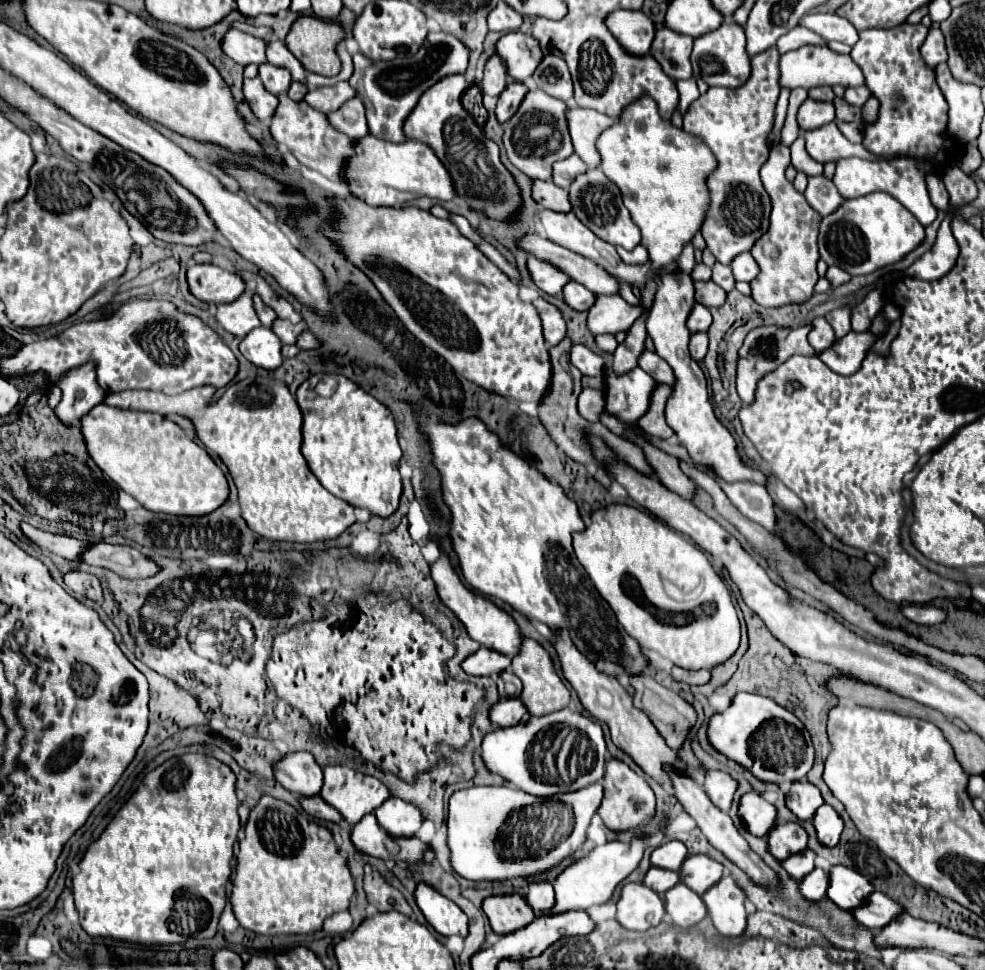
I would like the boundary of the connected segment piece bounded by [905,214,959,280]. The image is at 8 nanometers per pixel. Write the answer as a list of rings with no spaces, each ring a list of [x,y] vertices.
[[[947,214],[947,218],[941,222],[937,240],[931,246],[931,250],[927,250],[905,274],[919,280],[937,280],[955,266],[957,256],[959,256],[959,246],[951,236],[949,214]]]

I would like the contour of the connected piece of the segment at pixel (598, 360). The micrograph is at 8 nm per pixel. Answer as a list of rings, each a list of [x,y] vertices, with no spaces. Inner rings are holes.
[[[575,344],[571,348],[571,364],[577,366],[583,375],[603,376],[603,366],[605,366],[603,358],[593,350],[589,350],[587,346]]]

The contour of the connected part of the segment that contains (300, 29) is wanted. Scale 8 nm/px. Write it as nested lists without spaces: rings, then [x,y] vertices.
[[[299,16],[293,22],[285,44],[305,70],[321,76],[335,76],[341,72],[337,44],[343,42],[345,36],[345,28],[339,22]]]

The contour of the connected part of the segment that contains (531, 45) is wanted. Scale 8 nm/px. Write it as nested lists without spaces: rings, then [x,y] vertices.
[[[509,32],[501,36],[497,42],[497,54],[507,62],[507,72],[515,82],[527,80],[543,60],[539,42],[523,32]]]

